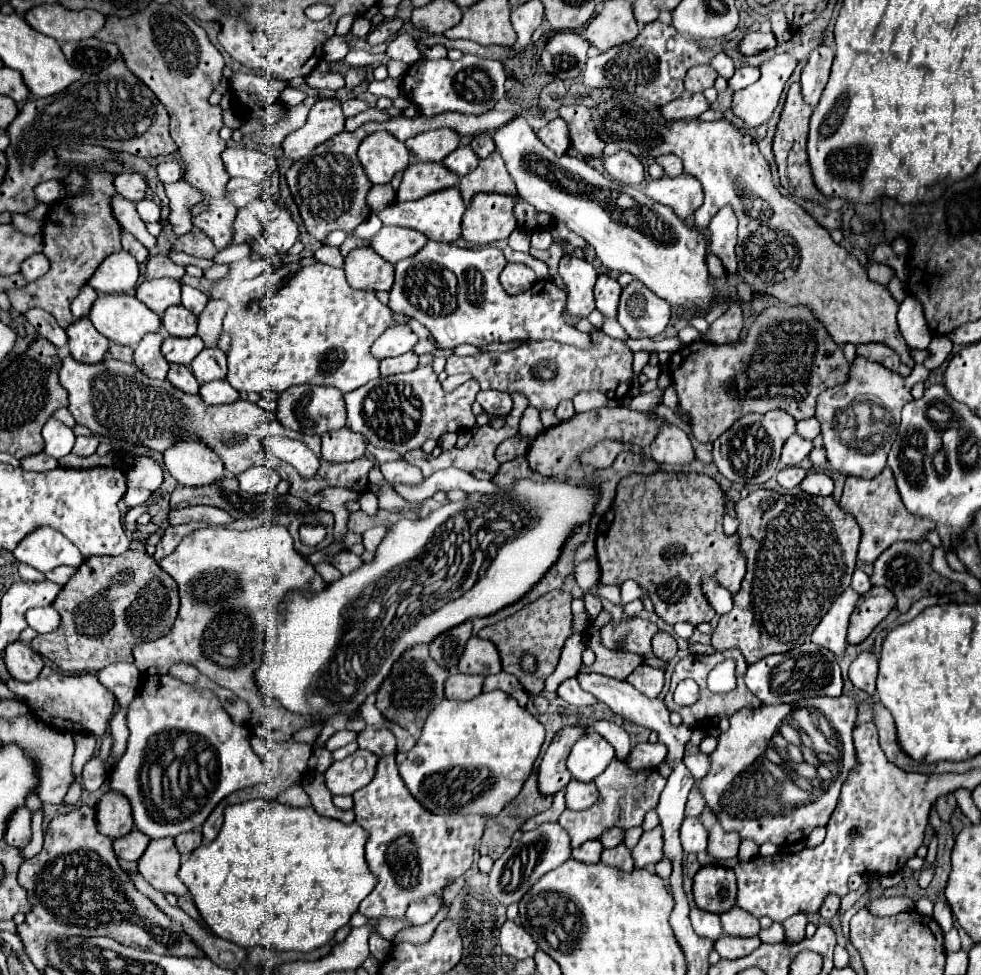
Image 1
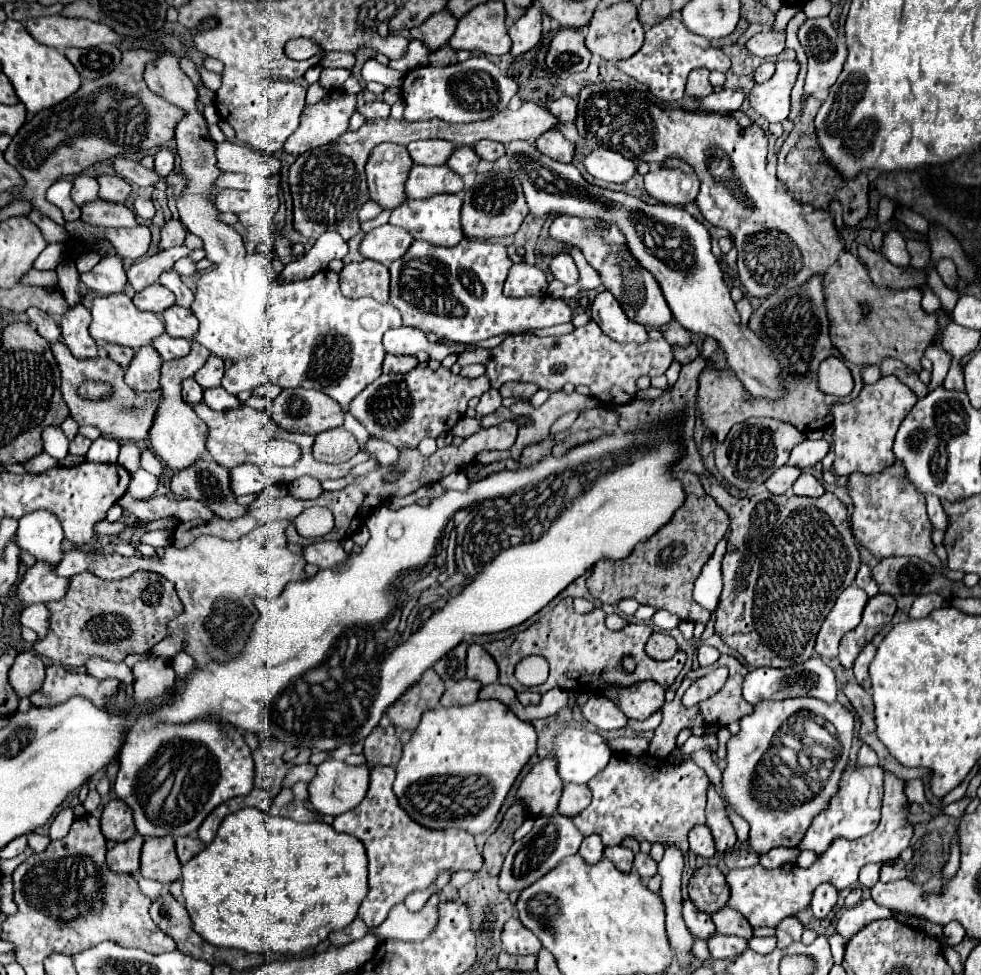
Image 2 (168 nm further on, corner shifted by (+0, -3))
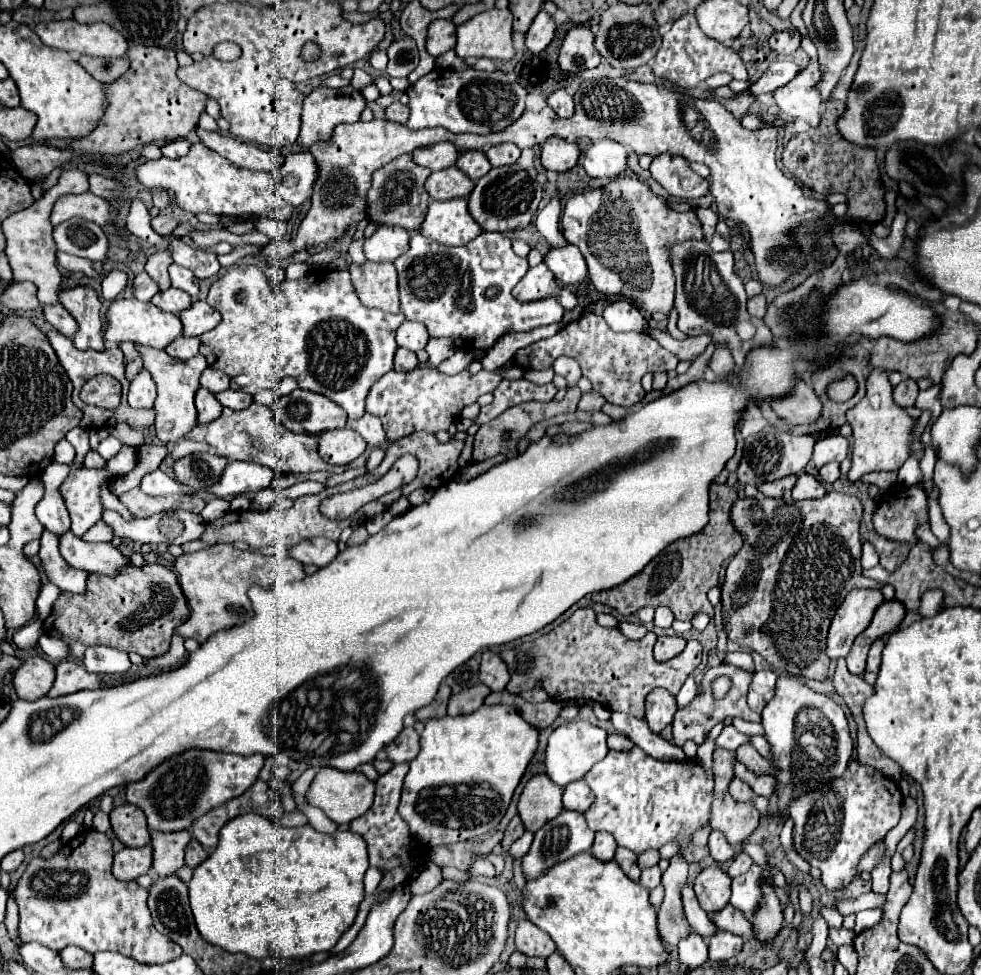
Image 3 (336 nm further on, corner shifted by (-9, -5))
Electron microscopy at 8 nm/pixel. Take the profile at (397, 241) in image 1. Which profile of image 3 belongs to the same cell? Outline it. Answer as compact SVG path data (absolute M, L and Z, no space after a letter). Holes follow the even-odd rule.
M380 226L364 240L364 254L370 262L394 262L408 250L410 234L398 226Z

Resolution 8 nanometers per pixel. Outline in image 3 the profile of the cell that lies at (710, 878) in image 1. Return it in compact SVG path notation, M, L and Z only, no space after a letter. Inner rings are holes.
M718 866L704 868L694 880L694 892L700 906L712 914L722 910L730 900L730 876Z

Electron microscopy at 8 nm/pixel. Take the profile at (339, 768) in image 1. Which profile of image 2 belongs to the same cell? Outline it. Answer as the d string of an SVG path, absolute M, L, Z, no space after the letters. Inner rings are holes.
M325 760L317 768L317 776L309 782L311 804L327 814L339 816L355 808L367 794L369 766L347 766L341 760Z

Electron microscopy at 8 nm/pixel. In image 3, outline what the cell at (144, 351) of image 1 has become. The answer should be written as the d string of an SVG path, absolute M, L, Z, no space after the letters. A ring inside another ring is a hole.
M142 370L130 384L128 392L128 404L132 408L154 408L154 398L156 398L156 384L146 370Z

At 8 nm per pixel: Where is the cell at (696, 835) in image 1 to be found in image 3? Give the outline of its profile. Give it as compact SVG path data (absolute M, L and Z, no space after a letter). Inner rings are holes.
M714 830L710 834L710 840L708 840L708 846L710 846L710 856L716 860L716 862L728 862L734 858L736 850L726 842L724 834Z

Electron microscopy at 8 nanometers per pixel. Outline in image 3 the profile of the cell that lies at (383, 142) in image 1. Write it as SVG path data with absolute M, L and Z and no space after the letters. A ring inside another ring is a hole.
M404 154L396 158L394 162L378 168L372 174L372 186L366 194L366 214L370 222L376 222L380 226L400 226L408 232L420 230L426 210L428 210L428 200L430 196L426 194L424 182L430 174L426 174L426 168L418 166L412 162L410 154Z

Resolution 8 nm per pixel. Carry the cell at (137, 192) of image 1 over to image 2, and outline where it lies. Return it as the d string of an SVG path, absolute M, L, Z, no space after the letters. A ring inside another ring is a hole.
M99 176L99 196L107 202L125 202L131 194L131 184L119 176Z

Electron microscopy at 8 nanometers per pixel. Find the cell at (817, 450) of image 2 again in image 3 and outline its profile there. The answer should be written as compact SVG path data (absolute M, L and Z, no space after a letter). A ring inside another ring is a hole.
M836 434L836 436L824 436L824 438L816 440L810 464L820 468L822 464L832 462L832 460L842 462L848 456L848 450L850 450L850 444L848 444L848 440L844 436L840 436L840 434Z

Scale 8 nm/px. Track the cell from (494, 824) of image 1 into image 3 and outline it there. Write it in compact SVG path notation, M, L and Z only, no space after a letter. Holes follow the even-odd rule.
M514 816L512 822L508 824L506 834L504 834L504 840L502 840L502 848L504 848L504 852L508 852L510 846L512 846L512 844L522 836L522 834L524 834L524 824L522 824L520 816Z

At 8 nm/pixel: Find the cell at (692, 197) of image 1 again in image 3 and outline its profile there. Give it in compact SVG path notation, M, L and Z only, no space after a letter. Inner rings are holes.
M660 154L652 160L650 174L658 184L668 190L670 196L694 200L708 194L708 180L692 172L690 162L686 158Z

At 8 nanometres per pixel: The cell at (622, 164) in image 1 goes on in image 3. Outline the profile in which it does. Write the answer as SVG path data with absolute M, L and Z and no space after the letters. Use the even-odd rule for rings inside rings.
M614 140L594 142L586 150L580 164L588 176L600 180L612 180L630 174L630 168L626 164L626 150Z

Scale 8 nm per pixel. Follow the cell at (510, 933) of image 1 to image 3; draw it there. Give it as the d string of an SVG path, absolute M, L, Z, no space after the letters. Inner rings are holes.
M524 918L518 922L516 928L516 948L526 956L548 958L556 950L556 944L546 932L542 932L538 926Z

